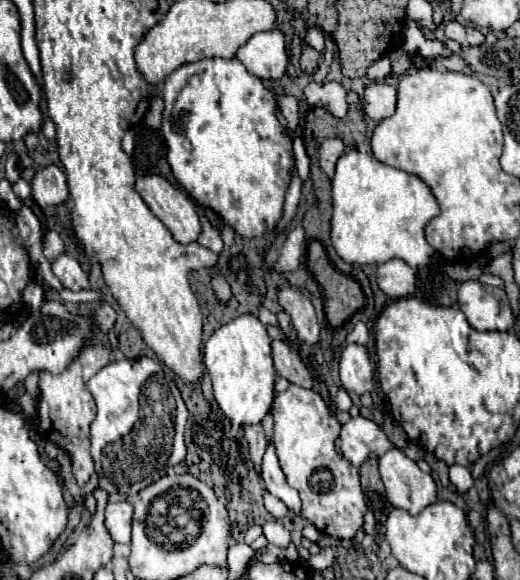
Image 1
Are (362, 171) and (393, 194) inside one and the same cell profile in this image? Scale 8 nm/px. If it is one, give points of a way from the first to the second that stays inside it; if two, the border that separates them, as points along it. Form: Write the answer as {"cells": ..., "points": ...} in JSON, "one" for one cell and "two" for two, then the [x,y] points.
{"cells":"one","points":[[376,184]]}

